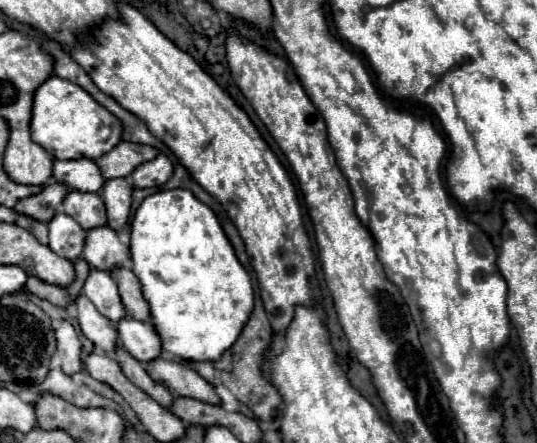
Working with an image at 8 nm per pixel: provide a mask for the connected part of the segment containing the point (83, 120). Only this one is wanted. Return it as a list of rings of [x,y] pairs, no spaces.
[[[55,74],[39,84],[33,94],[29,128],[31,140],[59,160],[95,160],[121,140],[123,130],[121,122],[107,108],[97,104],[81,86],[75,86],[73,82],[67,82]]]

